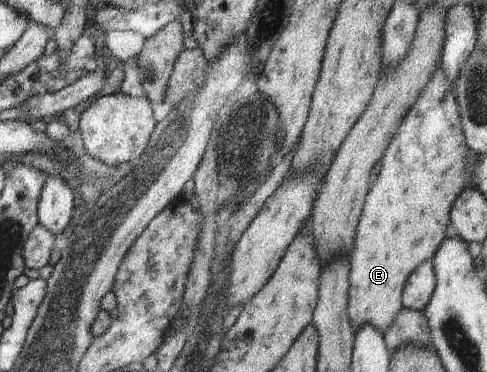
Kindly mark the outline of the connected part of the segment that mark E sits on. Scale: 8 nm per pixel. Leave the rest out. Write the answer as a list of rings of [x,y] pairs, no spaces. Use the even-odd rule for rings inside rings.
[[[437,62],[427,84],[421,88],[415,102],[405,112],[401,124],[391,136],[379,160],[379,174],[370,184],[358,218],[353,248],[348,256],[349,288],[346,312],[353,335],[363,324],[371,324],[383,334],[385,328],[395,320],[402,307],[402,290],[407,277],[418,264],[430,260],[439,243],[447,236],[451,204],[466,184],[467,151],[454,94],[449,88],[449,80],[445,78],[440,62]]]

